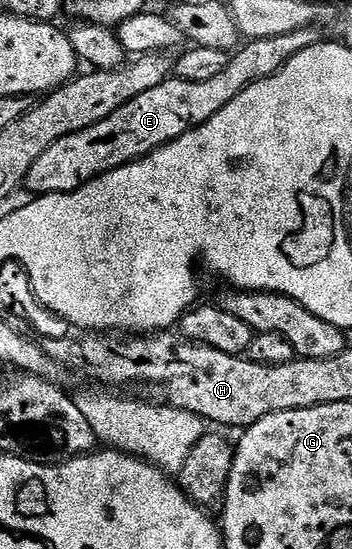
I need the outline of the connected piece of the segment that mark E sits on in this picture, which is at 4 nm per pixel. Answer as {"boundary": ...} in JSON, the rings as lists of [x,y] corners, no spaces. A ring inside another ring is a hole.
{"boundary":[[[316,27],[303,30],[291,30],[291,34],[279,34],[277,38],[259,38],[242,43],[230,55],[227,66],[223,66],[215,78],[206,78],[204,82],[183,82],[170,78],[159,82],[155,90],[146,90],[139,98],[131,98],[115,114],[103,118],[103,122],[95,122],[95,126],[87,126],[87,130],[79,130],[75,134],[67,134],[67,138],[59,138],[52,146],[47,146],[43,154],[27,170],[24,187],[33,191],[34,197],[51,194],[67,194],[83,187],[96,176],[115,170],[119,166],[129,164],[141,156],[151,154],[162,148],[170,140],[179,138],[215,118],[227,102],[235,102],[247,86],[259,82],[263,78],[271,78],[295,54],[307,50],[312,44],[322,43]]]}

